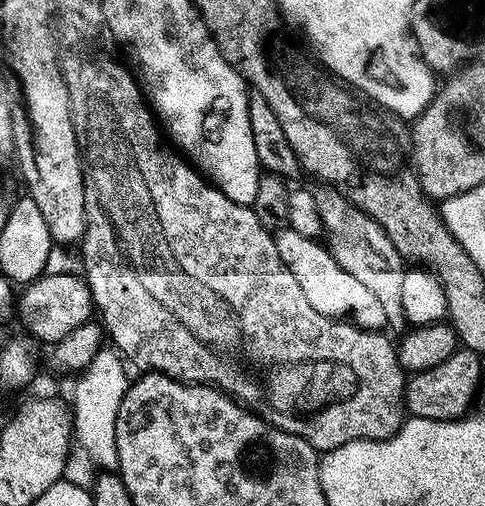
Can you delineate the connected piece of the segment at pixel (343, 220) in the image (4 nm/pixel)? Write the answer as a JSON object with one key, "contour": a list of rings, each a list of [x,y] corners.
{"contour":[[[331,187],[315,190],[314,202],[323,236],[328,236],[326,248],[332,253],[333,259],[382,303],[387,324],[403,330],[406,318],[402,307],[402,279],[406,265],[386,231],[374,218],[366,216]]]}

